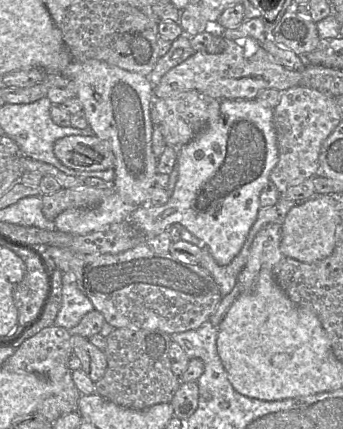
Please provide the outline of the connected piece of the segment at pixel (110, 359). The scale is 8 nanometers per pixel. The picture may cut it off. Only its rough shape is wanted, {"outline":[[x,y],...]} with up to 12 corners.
{"outline":[[116,328],[95,393],[142,410],[181,385],[171,336]]}

